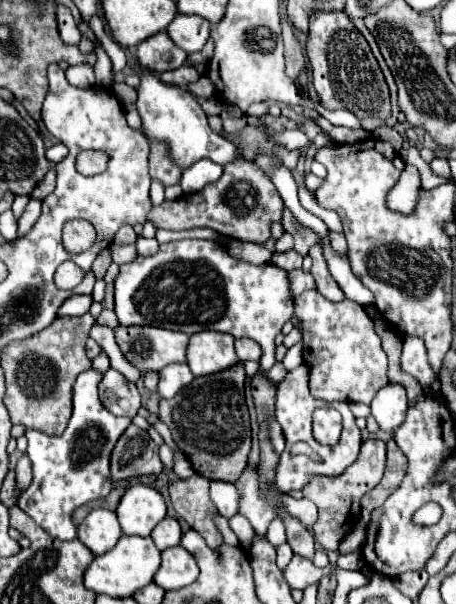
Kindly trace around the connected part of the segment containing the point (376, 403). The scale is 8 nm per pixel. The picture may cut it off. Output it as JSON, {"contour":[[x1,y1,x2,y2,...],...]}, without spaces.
{"contour":[[388,383,376,393,370,407,372,407,372,417,376,419,380,429,392,433,406,419,406,411,408,411,406,389,402,389,402,385,398,383]]}

